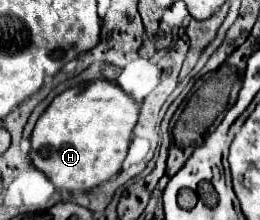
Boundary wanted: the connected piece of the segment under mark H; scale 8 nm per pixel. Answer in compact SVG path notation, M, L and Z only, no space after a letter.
M94 80L84 90L64 90L58 94L52 104L46 108L46 112L38 118L34 132L32 132L32 160L38 170L42 170L56 190L92 190L102 182L108 182L112 176L116 176L122 168L122 162L128 154L130 138L134 132L134 126L138 124L140 106L134 98L130 98L116 82L110 80Z

